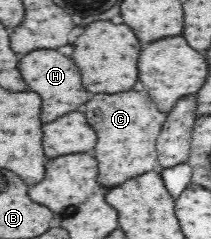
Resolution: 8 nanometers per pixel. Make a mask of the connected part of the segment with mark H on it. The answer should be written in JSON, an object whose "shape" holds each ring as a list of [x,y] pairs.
{"shape":[[[38,49],[34,53],[24,55],[20,59],[20,73],[22,79],[28,83],[30,91],[40,93],[42,97],[42,123],[50,123],[70,111],[76,111],[82,103],[88,101],[78,67],[72,63],[70,57],[60,55],[54,49]]]}

